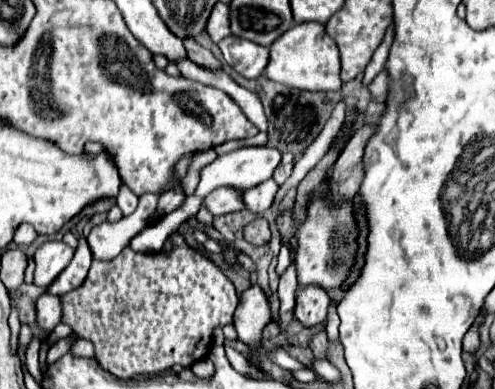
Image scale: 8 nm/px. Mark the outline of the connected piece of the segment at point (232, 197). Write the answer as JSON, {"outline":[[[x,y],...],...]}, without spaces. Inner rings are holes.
{"outline":[[[222,187],[222,189],[212,191],[204,201],[206,201],[206,207],[210,209],[212,215],[242,211],[246,207],[242,201],[242,193],[238,193],[236,189],[230,189],[230,187]]]}

